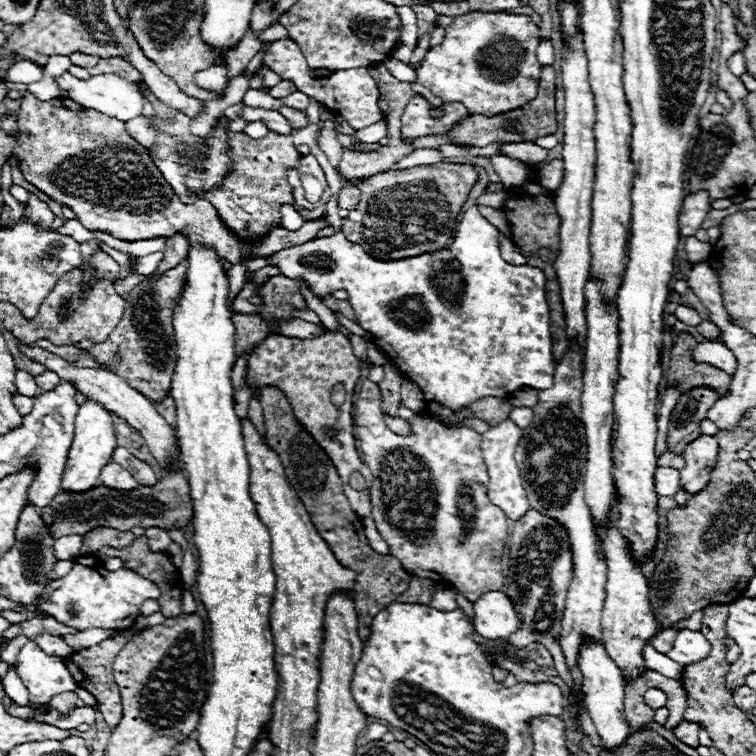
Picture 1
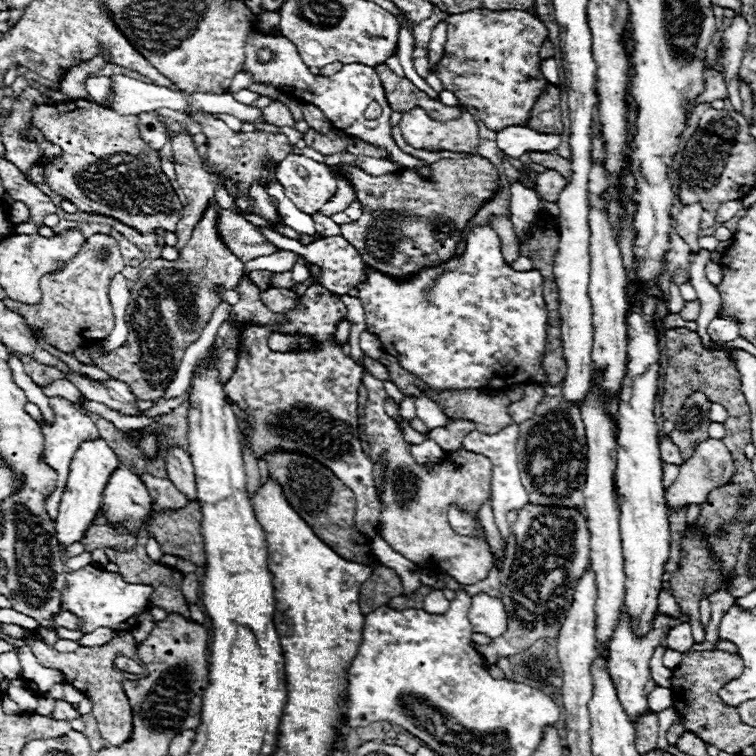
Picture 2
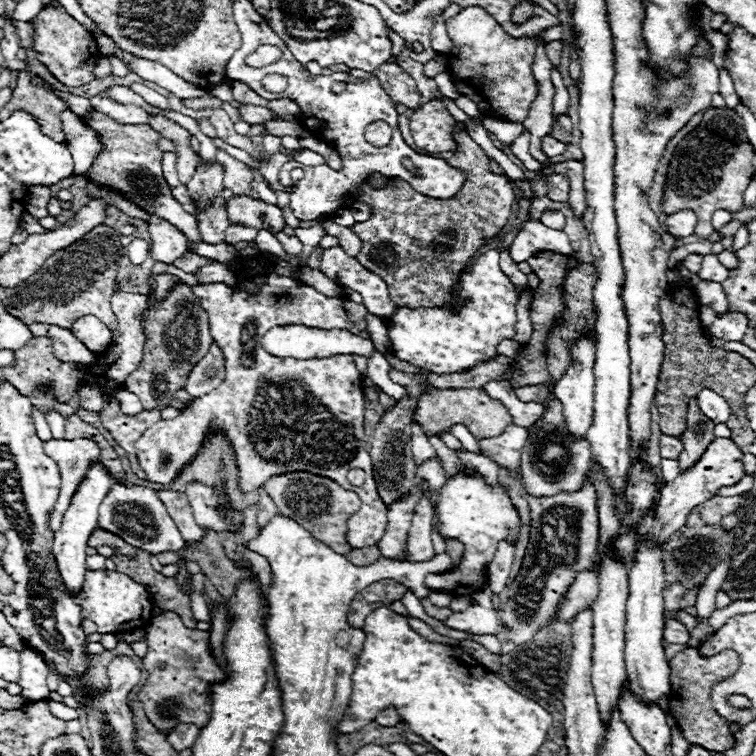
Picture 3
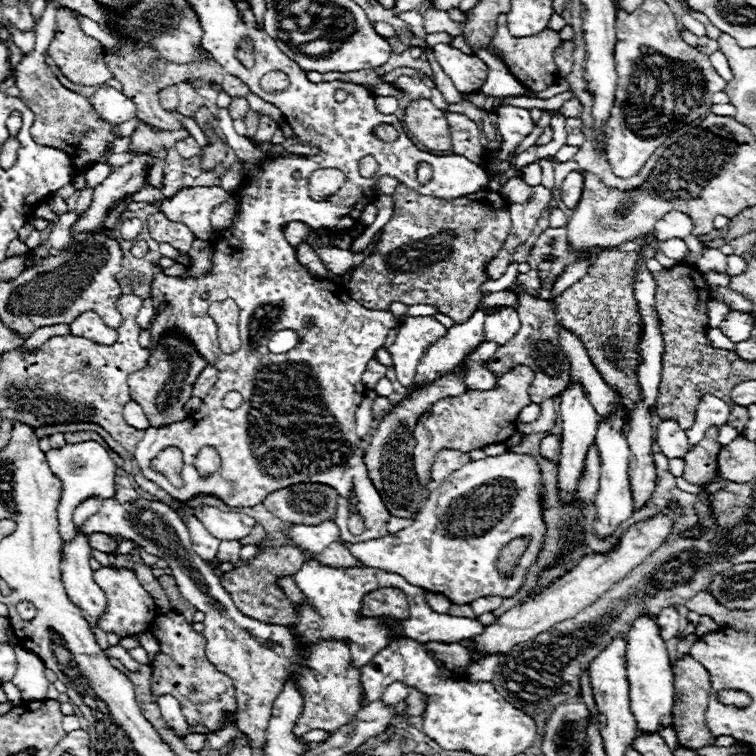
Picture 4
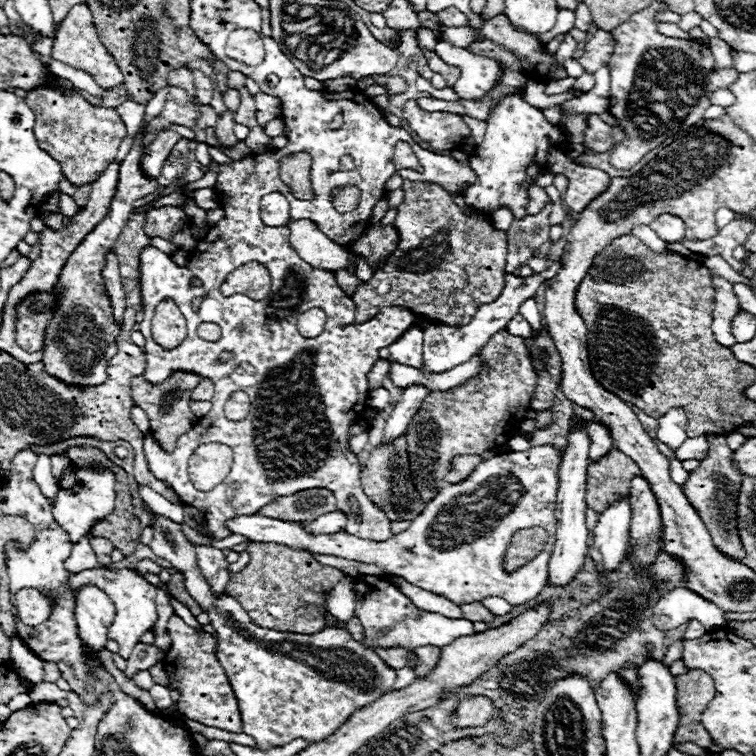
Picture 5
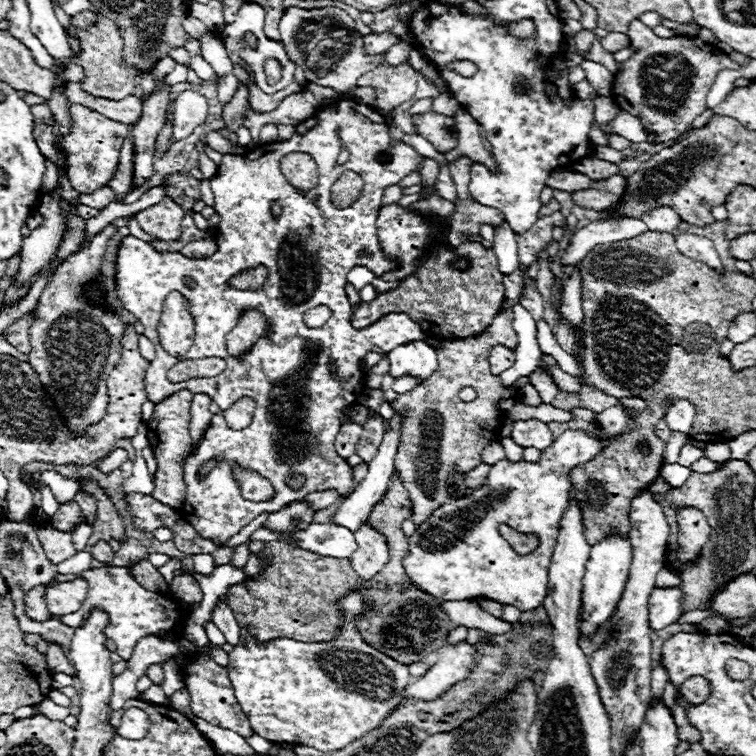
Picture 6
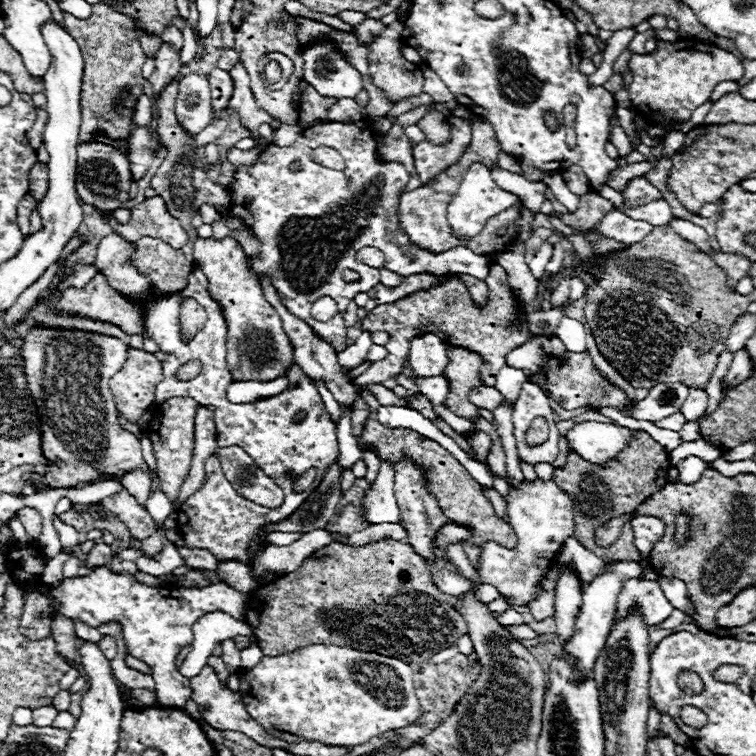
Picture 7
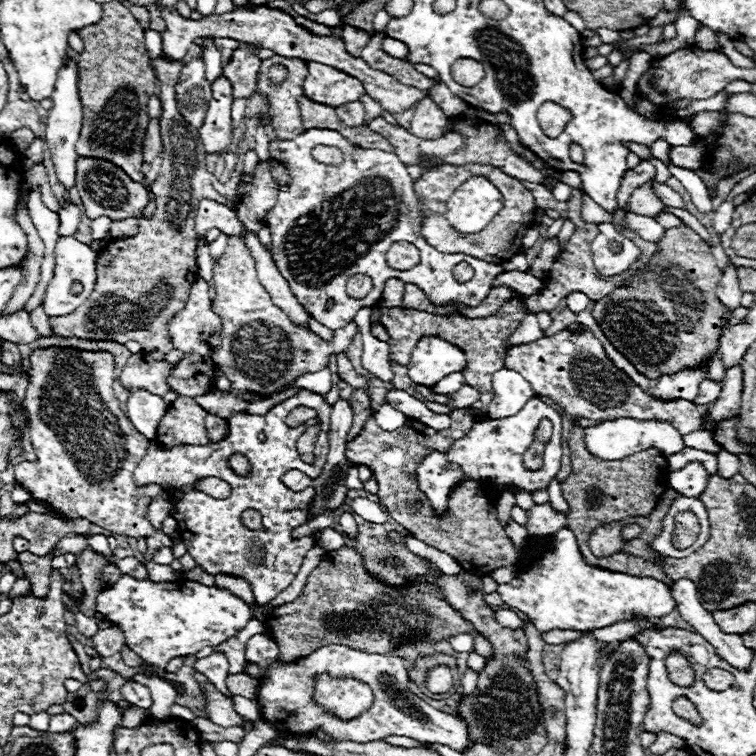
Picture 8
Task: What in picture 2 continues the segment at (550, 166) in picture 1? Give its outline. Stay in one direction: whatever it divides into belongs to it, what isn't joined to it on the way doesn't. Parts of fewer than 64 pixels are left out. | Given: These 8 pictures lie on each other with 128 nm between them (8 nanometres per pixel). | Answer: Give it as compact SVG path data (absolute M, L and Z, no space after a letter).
M546 170L546 172L542 172L542 174L538 176L536 186L538 186L536 190L538 190L538 194L540 194L542 198L546 198L548 202L556 202L558 196L560 196L560 192L562 192L564 186L566 186L566 180L564 180L564 176L560 176L556 170Z

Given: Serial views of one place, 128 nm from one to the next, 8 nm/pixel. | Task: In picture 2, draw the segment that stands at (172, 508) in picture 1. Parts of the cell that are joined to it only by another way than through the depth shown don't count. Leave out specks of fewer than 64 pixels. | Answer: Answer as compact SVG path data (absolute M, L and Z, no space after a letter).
M188 502L188 506L176 514L158 508L150 532L158 540L164 554L190 560L196 566L206 568L206 550L200 526L202 526L200 506L196 502Z

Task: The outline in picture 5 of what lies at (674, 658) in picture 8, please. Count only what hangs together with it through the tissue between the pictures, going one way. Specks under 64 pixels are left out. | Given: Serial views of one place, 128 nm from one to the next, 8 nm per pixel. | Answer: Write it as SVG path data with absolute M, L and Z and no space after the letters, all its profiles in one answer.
M690 670L676 678L676 704L678 704L678 730L674 742L694 742L700 748L710 748L712 738L702 726L700 718L708 702L714 698L714 682L702 670Z

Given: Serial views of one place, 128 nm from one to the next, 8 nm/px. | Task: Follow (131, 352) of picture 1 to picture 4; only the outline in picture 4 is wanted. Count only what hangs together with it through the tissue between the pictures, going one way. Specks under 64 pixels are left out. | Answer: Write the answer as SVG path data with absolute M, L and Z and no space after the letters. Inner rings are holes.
M216 140L202 150L202 168L214 170L218 164L224 162L224 158L226 158L226 144L222 140ZM168 336L162 338L158 348L152 352L148 364L142 370L130 374L128 378L130 396L134 402L142 406L152 428L186 420L188 412L184 404L192 396L192 388L204 368L206 368L206 360L198 356L198 352L192 348L190 342L182 340L180 336Z

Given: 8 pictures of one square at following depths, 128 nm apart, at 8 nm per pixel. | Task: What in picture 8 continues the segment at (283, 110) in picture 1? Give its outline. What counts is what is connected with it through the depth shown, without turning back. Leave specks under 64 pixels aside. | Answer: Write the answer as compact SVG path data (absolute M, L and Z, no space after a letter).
M222 76L212 84L212 100L206 112L204 126L198 130L204 150L208 154L220 154L226 156L232 144L232 118L230 118L230 106L232 106L232 86Z

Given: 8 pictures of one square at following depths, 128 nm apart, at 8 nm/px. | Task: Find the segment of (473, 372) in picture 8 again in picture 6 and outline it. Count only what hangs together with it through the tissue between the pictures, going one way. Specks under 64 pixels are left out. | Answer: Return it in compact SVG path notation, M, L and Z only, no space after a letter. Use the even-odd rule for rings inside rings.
M474 236L470 238L470 242L454 250L446 248L444 244L436 244L434 250L428 254L428 258L424 258L418 272L404 278L396 290L374 298L370 304L366 302L358 304L358 308L354 308L352 326L366 328L378 322L386 314L404 312L422 328L422 332L434 338L456 340L456 338L470 338L486 332L486 328L492 324L504 300L504 284L502 284L502 274L498 270L498 258L494 250L486 250L480 244L480 240L482 238ZM456 254L464 254L470 258L468 270L452 268L452 258ZM502 344L494 346L490 350L488 358L490 358L490 372L494 372L494 374L500 374L502 370L506 370L514 364L514 352Z

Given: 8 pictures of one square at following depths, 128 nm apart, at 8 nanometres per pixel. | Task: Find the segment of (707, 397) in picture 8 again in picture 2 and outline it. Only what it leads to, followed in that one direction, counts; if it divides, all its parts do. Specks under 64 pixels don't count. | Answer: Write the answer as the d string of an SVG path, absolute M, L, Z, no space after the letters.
M664 438L660 442L660 458L662 462L668 462L668 464L682 464L682 456L680 456L680 450L674 446L674 442L670 438Z

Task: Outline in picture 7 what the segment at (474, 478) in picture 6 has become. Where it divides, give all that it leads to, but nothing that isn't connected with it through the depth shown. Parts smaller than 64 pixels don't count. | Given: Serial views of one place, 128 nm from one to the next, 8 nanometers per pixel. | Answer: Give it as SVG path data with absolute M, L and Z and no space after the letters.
M484 490L484 494L486 494L486 496L488 496L488 500L492 502L494 510L500 514L500 518L502 518L502 520L506 520L506 522L510 522L508 514L506 514L506 502L504 502L504 498L502 498L496 490Z

